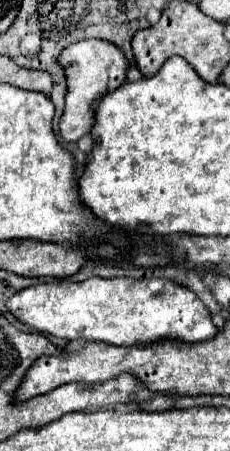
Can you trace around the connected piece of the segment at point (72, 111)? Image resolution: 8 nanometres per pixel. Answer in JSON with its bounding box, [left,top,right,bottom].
[57,38,129,142]

